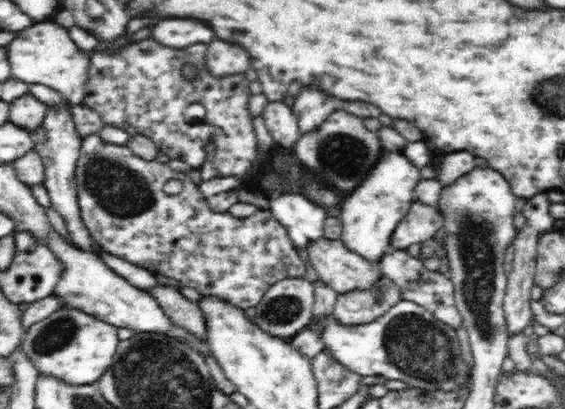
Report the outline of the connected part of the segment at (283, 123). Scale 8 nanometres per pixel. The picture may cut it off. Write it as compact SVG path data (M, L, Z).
M282 101L269 102L262 112L264 124L272 135L273 142L292 147L302 136L292 108Z

